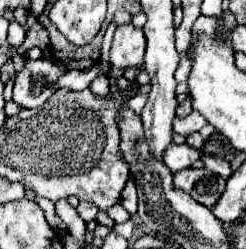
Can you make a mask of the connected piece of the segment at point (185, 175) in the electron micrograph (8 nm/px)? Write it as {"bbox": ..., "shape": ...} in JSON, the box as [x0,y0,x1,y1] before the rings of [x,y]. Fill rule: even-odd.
{"bbox":[174,167,226,209],"shape":[[[188,167],[174,173],[174,185],[186,191],[192,199],[212,209],[224,191],[226,179],[204,169],[204,167]]]}

